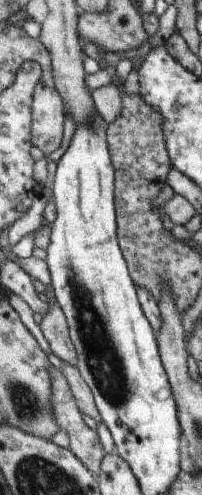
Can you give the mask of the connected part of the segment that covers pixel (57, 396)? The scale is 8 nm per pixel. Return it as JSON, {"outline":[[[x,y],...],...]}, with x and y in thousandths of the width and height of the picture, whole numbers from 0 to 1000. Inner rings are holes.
{"outline":[[[243,743],[252,770],[252,828],[292,859],[292,867],[327,871],[342,883],[332,905],[371,925],[475,964],[490,956],[515,909],[475,873],[431,863],[406,848],[401,830],[381,824],[366,800],[307,752]]]}

